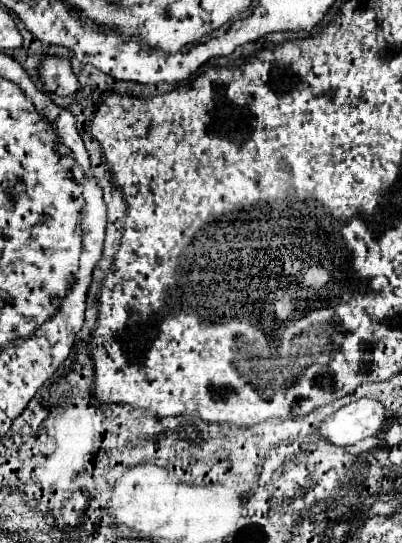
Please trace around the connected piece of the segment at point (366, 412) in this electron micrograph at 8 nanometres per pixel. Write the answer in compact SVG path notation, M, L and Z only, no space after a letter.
M358 399L334 415L326 417L320 427L320 439L336 445L348 447L370 435L376 435L384 427L384 407L376 399Z

